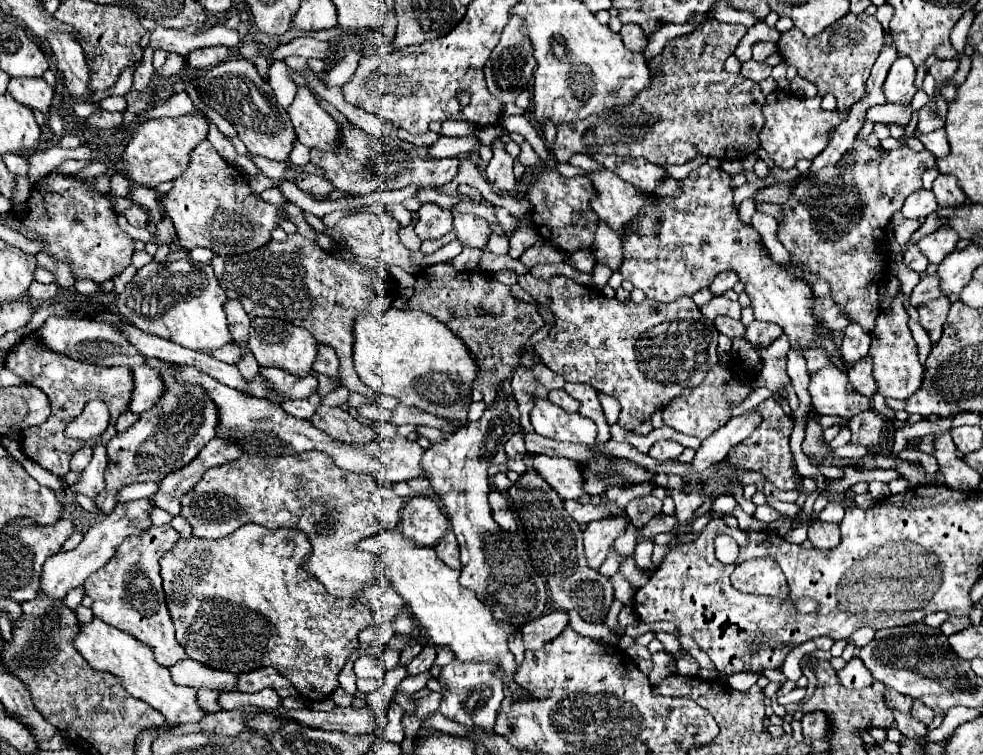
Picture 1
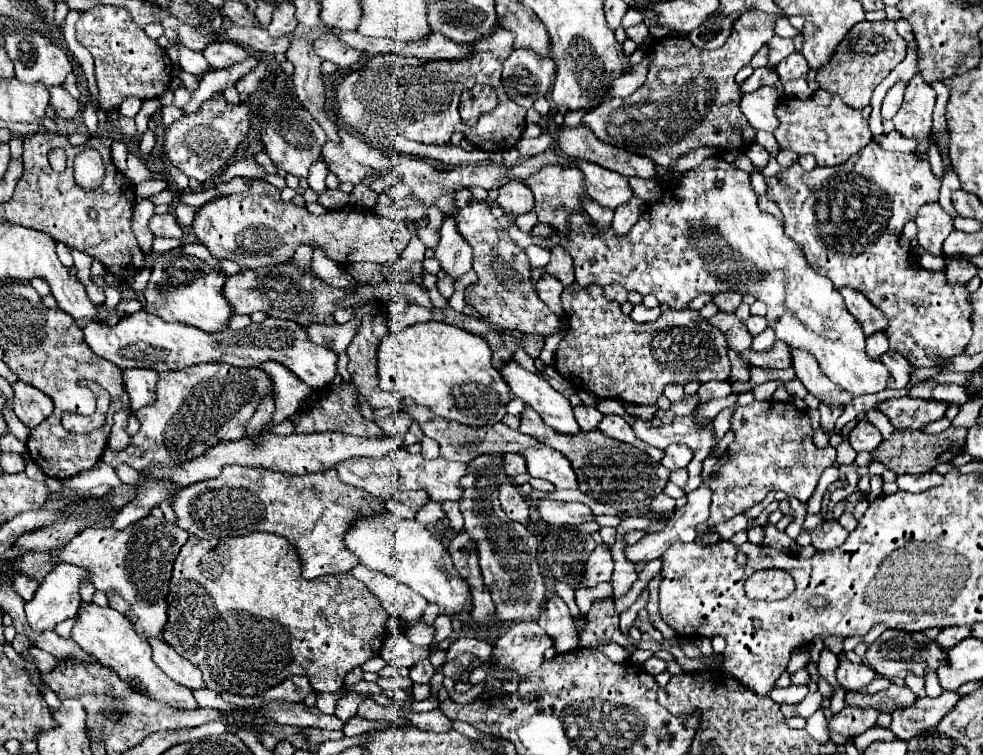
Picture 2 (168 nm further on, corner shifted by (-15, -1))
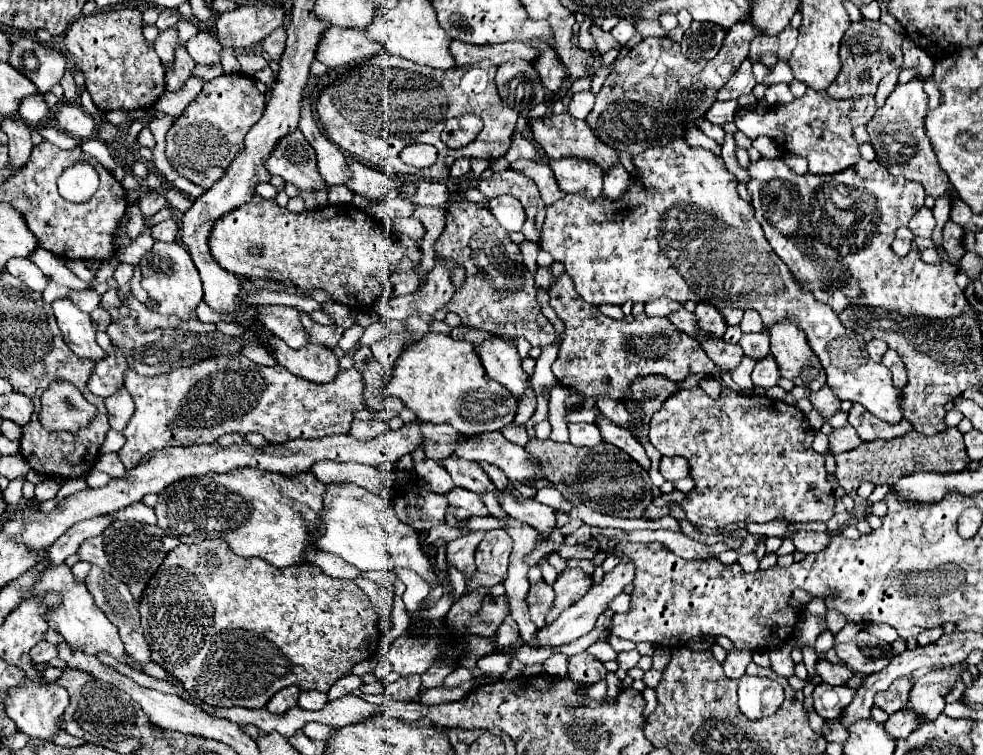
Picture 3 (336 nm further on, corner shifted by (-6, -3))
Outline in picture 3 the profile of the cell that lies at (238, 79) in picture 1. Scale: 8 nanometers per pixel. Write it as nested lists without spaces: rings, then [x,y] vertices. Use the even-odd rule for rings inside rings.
[[[300,130],[284,136],[270,158],[266,160],[266,168],[270,174],[282,176],[288,184],[296,186],[298,192],[318,192],[328,190],[326,182],[318,174],[316,154]]]

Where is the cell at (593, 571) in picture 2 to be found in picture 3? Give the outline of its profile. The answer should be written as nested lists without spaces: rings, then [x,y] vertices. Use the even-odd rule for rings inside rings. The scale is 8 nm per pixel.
[[[568,568],[562,576],[558,576],[556,584],[554,584],[554,592],[556,592],[556,600],[546,616],[546,626],[552,624],[558,614],[562,614],[566,608],[570,608],[570,604],[576,604],[592,586],[592,580],[582,572],[582,570],[572,570]]]

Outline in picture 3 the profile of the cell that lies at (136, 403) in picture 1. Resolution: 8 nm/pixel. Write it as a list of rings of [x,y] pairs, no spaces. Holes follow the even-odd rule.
[[[96,334],[96,342],[108,352],[108,356],[96,364],[88,380],[88,388],[92,394],[100,398],[108,398],[124,384],[124,370],[128,368],[128,364],[122,352],[114,352],[108,334]]]

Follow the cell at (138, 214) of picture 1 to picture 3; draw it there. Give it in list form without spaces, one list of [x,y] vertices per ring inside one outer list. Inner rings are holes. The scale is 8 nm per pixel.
[[[166,220],[166,222],[162,222],[162,224],[152,228],[152,238],[162,240],[162,242],[176,242],[178,232],[180,232],[178,224],[174,220]]]

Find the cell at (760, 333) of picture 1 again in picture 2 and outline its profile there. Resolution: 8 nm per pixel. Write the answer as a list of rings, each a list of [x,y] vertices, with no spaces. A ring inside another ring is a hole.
[[[775,340],[775,344],[767,350],[761,350],[761,352],[755,352],[751,348],[745,350],[742,358],[761,368],[789,368],[791,366],[791,348],[787,344]]]

